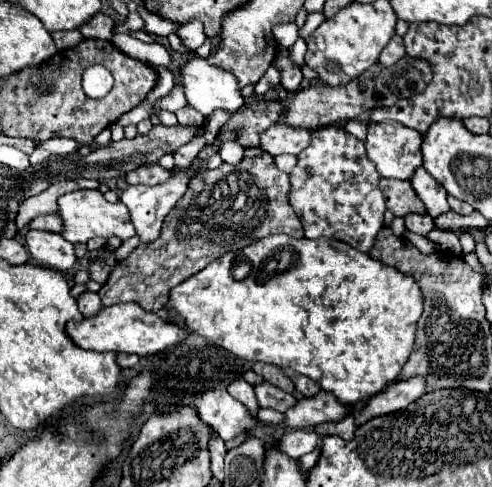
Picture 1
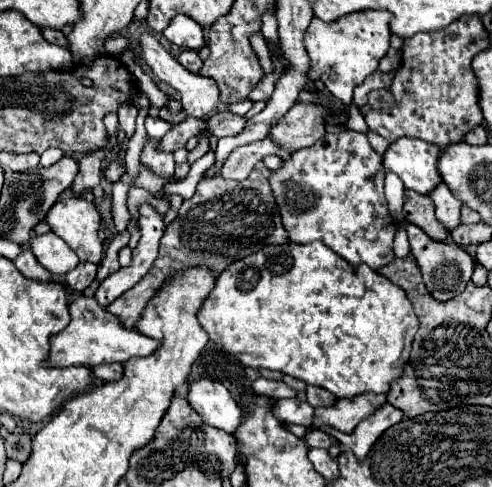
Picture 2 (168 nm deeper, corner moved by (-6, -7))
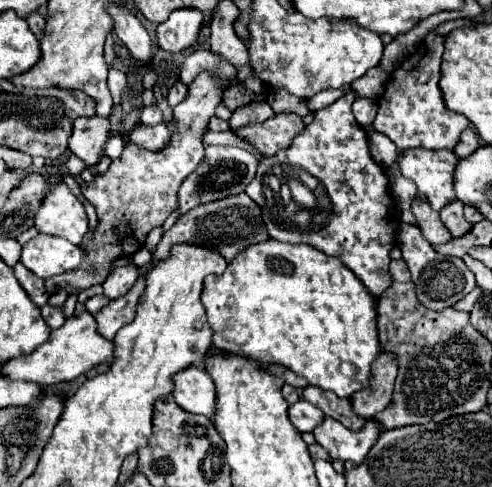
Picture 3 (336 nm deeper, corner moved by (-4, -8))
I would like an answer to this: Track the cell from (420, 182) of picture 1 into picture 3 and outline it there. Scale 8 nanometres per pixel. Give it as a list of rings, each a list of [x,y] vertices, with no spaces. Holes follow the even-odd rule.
[[[452,202],[452,204],[448,204],[448,206],[444,206],[442,208],[442,212],[440,212],[440,218],[442,218],[442,222],[446,224],[446,228],[450,230],[450,234],[454,236],[454,238],[458,238],[458,236],[464,236],[464,232],[470,232],[470,228],[472,228],[472,224],[464,218],[464,214],[462,214],[462,202]]]

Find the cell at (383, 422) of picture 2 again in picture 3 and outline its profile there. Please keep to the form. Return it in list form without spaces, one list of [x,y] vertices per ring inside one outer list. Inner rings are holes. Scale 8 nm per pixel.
[[[326,418],[316,430],[314,438],[316,442],[330,454],[330,460],[352,460],[354,464],[362,464],[368,450],[374,446],[374,440],[378,438],[380,428],[376,422],[368,420],[362,430],[354,432],[344,428],[340,422]]]

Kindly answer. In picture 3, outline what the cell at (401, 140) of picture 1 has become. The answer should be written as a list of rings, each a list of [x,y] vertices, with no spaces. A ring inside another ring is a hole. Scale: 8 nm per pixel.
[[[412,148],[400,154],[400,170],[418,186],[418,192],[428,196],[434,210],[442,210],[456,200],[452,180],[458,160],[452,150]]]

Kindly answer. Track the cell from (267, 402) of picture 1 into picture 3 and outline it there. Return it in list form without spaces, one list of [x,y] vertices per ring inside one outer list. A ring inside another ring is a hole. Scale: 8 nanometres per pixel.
[[[298,400],[296,404],[292,404],[288,408],[288,416],[298,432],[312,432],[324,420],[324,412],[306,400]]]

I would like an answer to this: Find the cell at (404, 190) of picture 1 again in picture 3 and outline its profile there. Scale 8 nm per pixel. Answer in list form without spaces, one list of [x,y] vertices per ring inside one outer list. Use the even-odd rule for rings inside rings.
[[[416,198],[416,200],[412,202],[412,212],[414,212],[416,220],[418,220],[418,228],[422,230],[424,238],[426,238],[432,246],[436,246],[436,244],[446,244],[446,242],[452,238],[450,232],[448,232],[448,228],[442,224],[438,212],[434,212],[428,202],[420,202],[420,200]]]

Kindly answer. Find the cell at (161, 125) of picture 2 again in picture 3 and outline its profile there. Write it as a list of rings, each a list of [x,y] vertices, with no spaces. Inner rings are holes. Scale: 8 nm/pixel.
[[[146,106],[142,110],[142,118],[140,118],[142,124],[148,124],[148,126],[154,126],[154,124],[160,124],[162,122],[162,112],[158,106]]]

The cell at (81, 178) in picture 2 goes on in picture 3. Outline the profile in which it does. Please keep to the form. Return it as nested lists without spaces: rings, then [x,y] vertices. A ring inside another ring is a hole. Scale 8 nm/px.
[[[90,116],[74,120],[74,132],[70,136],[70,152],[86,162],[86,166],[96,166],[102,148],[110,136],[110,118]]]

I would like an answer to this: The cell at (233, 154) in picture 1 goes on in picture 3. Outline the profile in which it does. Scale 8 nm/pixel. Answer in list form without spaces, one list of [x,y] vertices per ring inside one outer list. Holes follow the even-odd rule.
[[[206,146],[202,164],[198,164],[198,168],[178,188],[178,212],[186,214],[188,210],[200,204],[214,202],[226,196],[236,196],[244,192],[254,174],[256,174],[256,158],[248,150],[236,146]]]

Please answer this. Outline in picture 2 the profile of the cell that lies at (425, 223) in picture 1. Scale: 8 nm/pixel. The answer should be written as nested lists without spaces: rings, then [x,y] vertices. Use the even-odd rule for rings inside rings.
[[[408,225],[406,231],[408,231],[408,239],[410,239],[410,253],[416,257],[420,271],[422,271],[422,277],[424,277],[424,283],[430,289],[430,293],[440,301],[448,301],[448,299],[460,295],[464,291],[466,283],[470,281],[470,275],[472,275],[472,269],[474,269],[474,261],[472,261],[470,253],[464,251],[462,247],[458,247],[458,245],[448,247],[442,241],[430,239],[416,225]]]

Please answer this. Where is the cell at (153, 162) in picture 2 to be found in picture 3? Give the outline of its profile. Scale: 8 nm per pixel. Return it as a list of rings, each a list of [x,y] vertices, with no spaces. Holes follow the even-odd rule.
[[[138,124],[132,134],[128,136],[128,140],[132,144],[138,144],[142,148],[148,148],[148,150],[160,150],[170,138],[170,132],[166,128],[166,124],[158,124],[156,128],[148,128],[148,126],[142,126]],[[142,132],[142,134],[140,134]]]

